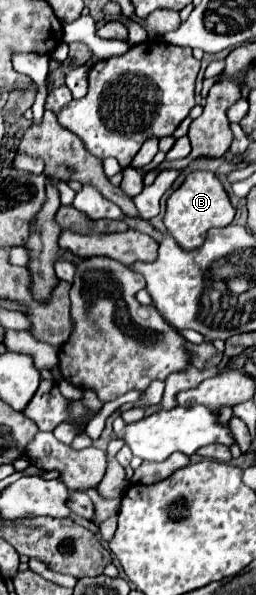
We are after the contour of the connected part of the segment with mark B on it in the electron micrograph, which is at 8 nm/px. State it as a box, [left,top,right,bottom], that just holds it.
[165,172,235,250]

